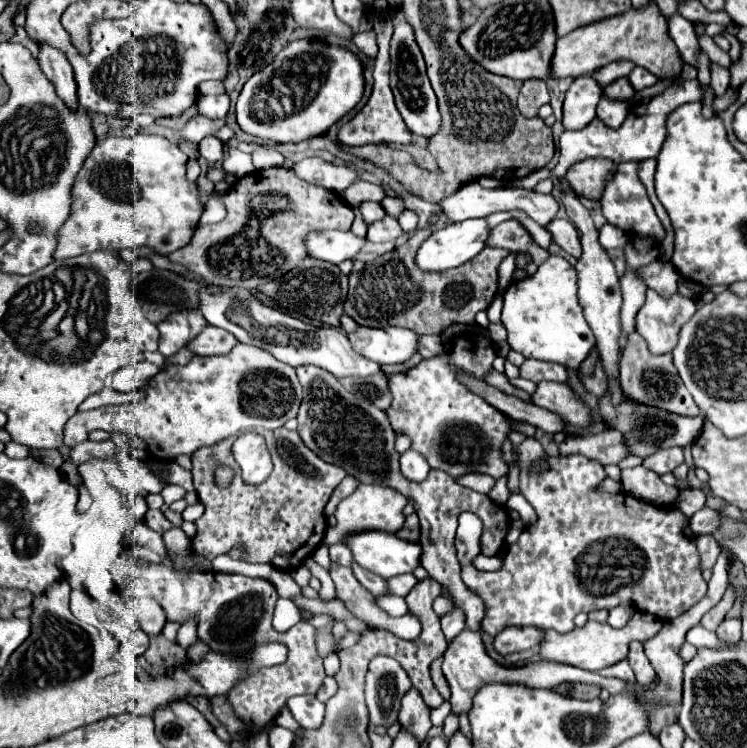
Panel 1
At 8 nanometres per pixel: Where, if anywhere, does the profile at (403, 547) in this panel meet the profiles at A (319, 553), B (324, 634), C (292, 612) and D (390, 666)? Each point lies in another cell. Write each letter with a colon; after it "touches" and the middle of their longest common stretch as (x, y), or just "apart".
A: apart
B: apart
C: apart
D: apart

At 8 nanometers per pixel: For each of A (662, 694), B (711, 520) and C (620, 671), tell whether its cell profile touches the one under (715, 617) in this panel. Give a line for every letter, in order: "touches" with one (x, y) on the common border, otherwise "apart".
A: touches (714, 606)
B: apart
C: apart

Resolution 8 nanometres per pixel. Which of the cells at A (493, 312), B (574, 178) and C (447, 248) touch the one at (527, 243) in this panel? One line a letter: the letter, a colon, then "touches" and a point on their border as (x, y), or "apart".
A: apart
B: apart
C: touches (487, 238)

